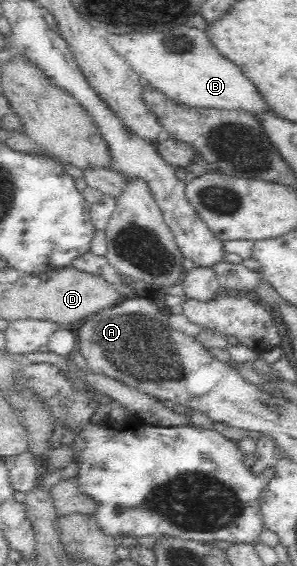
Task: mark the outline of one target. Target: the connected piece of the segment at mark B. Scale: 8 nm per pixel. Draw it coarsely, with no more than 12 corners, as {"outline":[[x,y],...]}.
{"outline":[[205,31],[94,32],[169,100],[267,109]]}

